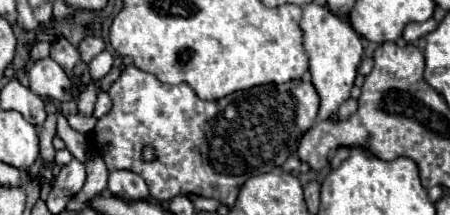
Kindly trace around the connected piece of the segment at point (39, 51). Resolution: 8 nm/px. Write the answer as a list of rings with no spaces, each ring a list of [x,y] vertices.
[[[38,41],[38,43],[32,47],[32,51],[30,51],[32,61],[34,61],[34,59],[44,59],[44,57],[48,57],[48,55],[50,55],[50,49],[52,49],[52,41]]]

